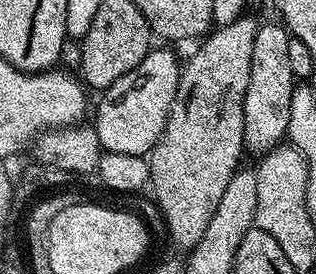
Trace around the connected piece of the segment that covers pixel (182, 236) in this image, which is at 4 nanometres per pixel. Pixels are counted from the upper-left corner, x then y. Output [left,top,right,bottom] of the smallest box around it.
[148,16,259,252]

